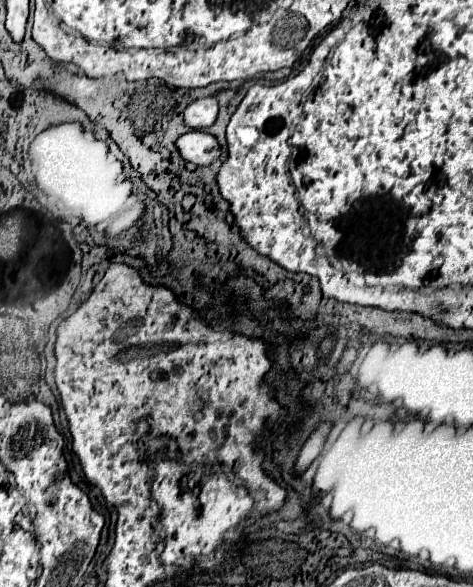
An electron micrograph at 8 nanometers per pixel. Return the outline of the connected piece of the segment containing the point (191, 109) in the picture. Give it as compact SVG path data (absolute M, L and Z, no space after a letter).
M204 97L192 101L184 109L184 125L190 129L208 129L218 117L216 97Z

